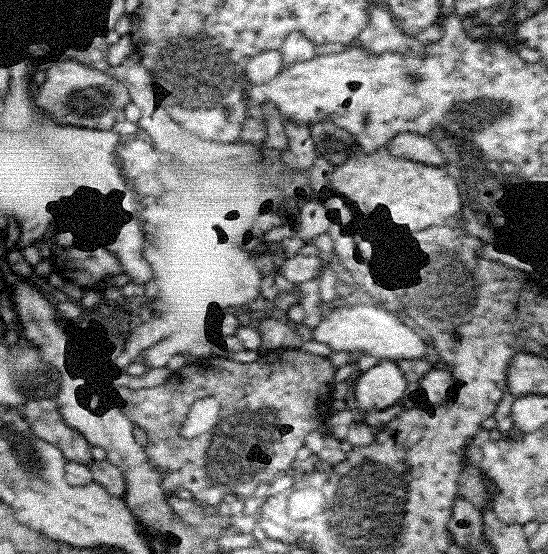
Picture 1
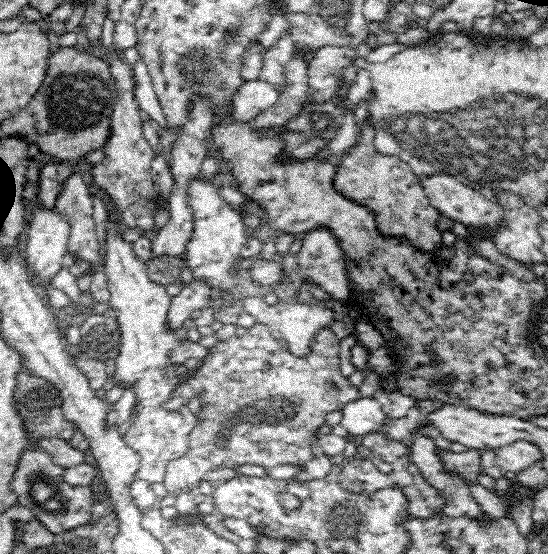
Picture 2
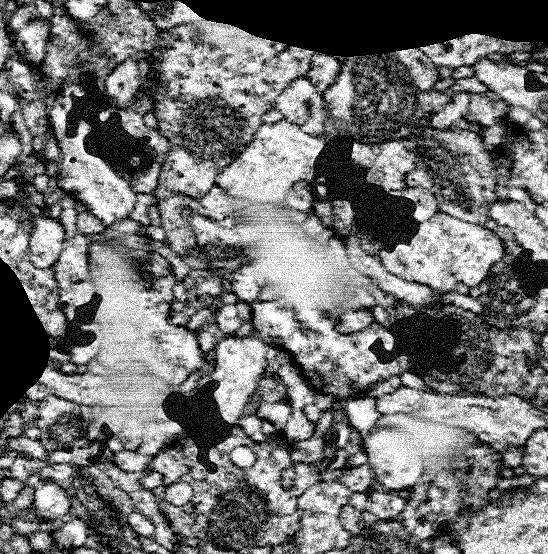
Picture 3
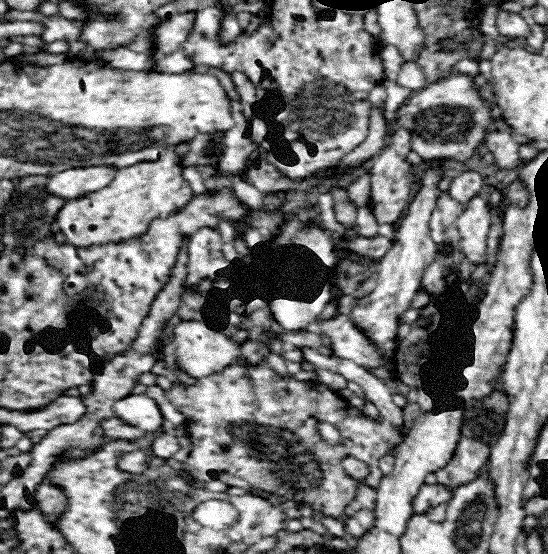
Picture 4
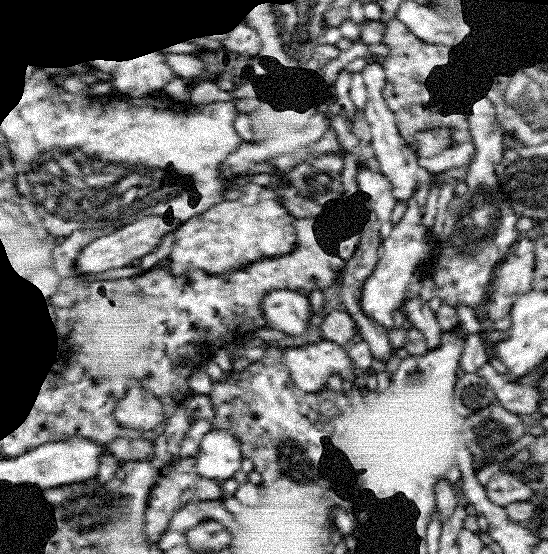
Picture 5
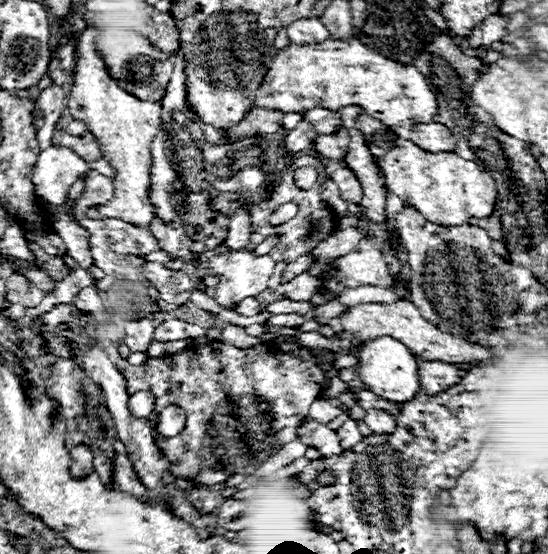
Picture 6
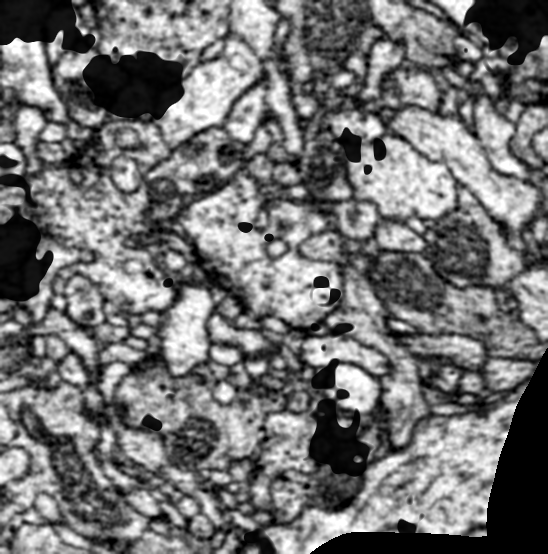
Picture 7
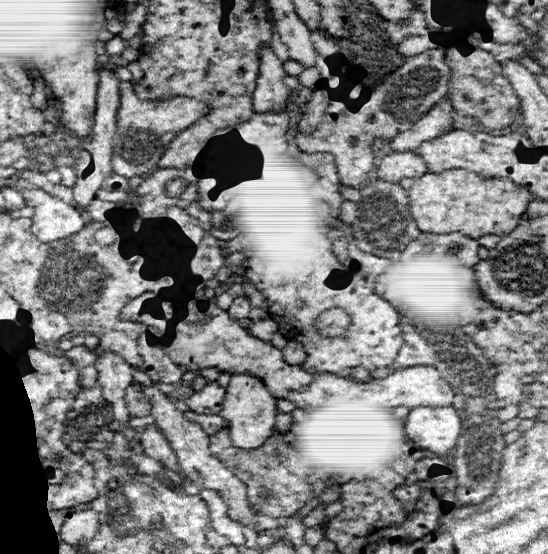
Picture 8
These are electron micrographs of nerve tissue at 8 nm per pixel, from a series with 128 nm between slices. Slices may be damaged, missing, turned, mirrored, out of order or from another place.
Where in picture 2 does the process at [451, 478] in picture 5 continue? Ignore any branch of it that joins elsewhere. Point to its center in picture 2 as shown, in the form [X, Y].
[115, 394]

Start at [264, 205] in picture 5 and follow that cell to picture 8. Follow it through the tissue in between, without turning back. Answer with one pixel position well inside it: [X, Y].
[455, 202]

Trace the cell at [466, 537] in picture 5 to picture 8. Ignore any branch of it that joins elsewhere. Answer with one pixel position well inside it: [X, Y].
[80, 526]

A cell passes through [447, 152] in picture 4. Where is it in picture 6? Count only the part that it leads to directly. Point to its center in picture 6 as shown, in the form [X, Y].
[139, 67]

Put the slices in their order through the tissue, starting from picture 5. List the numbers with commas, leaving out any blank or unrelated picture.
5, 2, 4, 1, 6, 3, 7, 8

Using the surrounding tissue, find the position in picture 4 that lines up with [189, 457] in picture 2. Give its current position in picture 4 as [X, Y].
[325, 481]

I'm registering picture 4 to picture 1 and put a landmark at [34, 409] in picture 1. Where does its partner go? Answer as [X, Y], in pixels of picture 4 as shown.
[479, 447]

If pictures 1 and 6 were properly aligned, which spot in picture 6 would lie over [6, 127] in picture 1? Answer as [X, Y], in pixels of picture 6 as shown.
[41, 88]

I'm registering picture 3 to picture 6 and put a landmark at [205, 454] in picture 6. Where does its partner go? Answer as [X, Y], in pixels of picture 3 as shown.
[213, 529]

